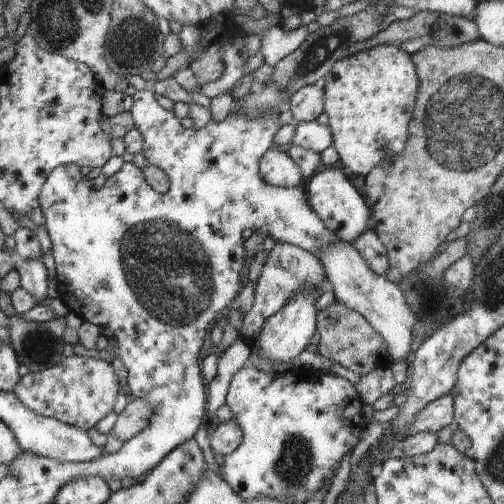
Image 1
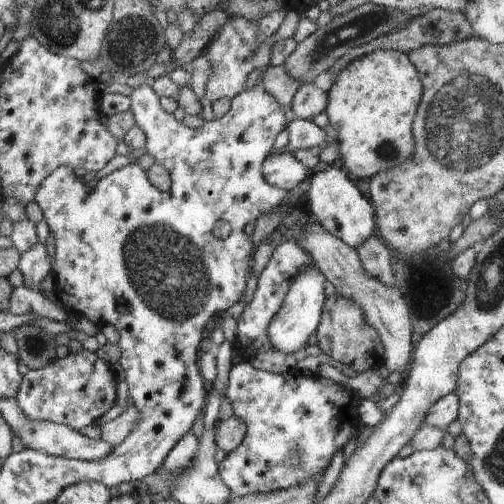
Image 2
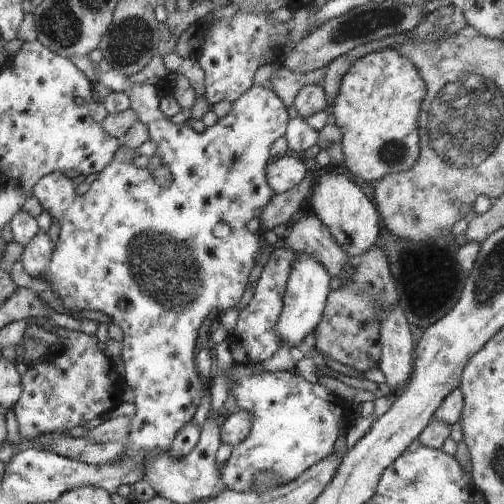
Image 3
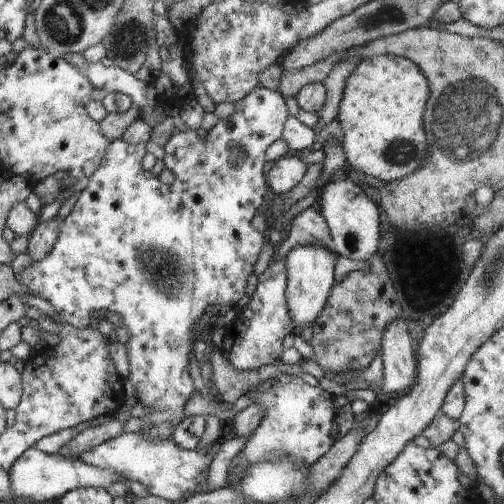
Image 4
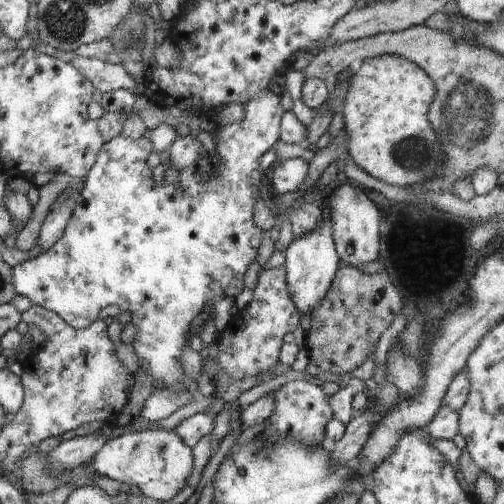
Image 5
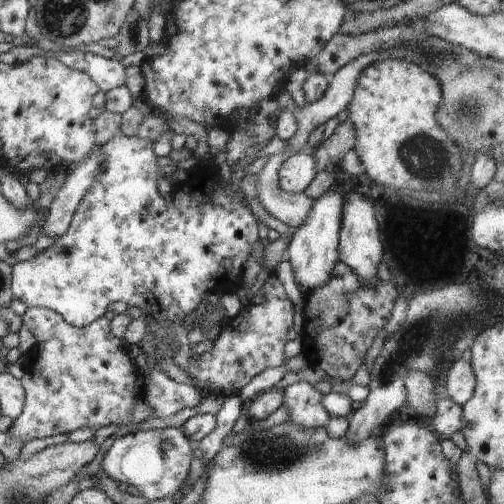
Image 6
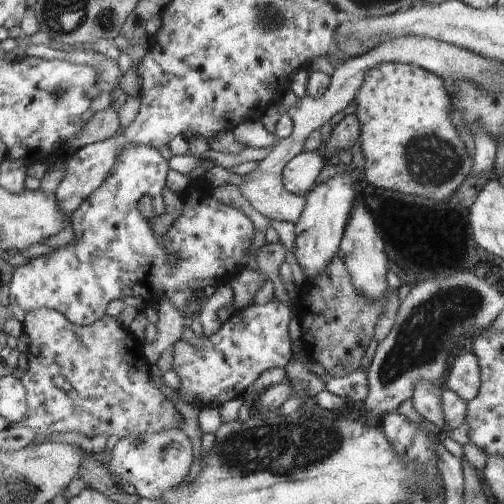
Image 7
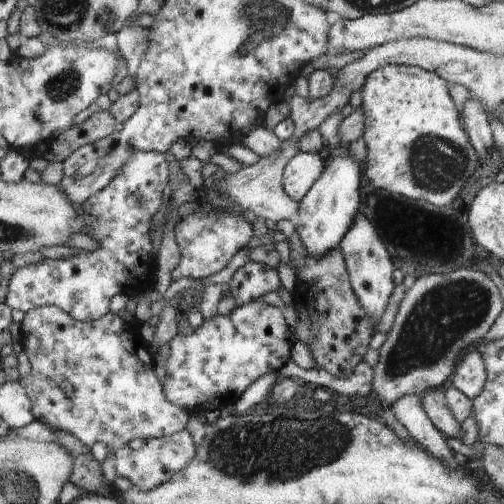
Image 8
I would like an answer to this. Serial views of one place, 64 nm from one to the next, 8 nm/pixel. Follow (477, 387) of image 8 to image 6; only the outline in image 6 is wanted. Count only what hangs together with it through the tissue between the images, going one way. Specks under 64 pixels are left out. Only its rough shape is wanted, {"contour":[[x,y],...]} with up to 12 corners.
{"contour":[[455,358],[443,392],[463,406],[475,390],[471,360]]}

